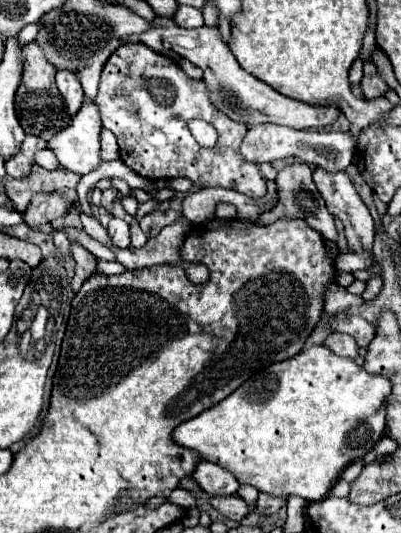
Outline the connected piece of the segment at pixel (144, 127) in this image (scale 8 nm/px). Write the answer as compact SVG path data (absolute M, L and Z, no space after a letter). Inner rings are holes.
M126 43L120 45L112 57L108 59L108 63L104 65L102 71L102 79L100 79L100 89L96 95L96 101L100 117L102 117L102 125L106 129L110 129L120 145L120 159L134 169L138 175L150 179L150 181L158 181L158 179L174 179L174 177L186 177L192 181L192 185L196 187L226 187L226 189L234 189L238 193L244 193L252 199L264 197L266 195L266 179L260 173L258 165L248 165L248 161L238 153L240 145L242 145L242 137L246 135L246 125L232 121L230 117L226 117L224 113L220 113L218 109L214 109L214 105L208 99L206 93L206 85L202 81L192 81L186 77L186 73L168 57L152 51L150 47L142 45L142 43ZM190 119L204 119L210 121L220 139L216 143L216 147L212 149L204 149L196 143L196 139L192 137L190 129L188 129L188 121Z

